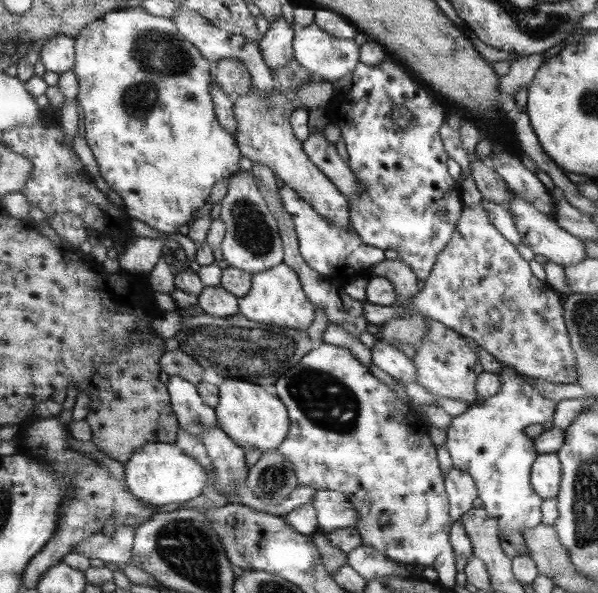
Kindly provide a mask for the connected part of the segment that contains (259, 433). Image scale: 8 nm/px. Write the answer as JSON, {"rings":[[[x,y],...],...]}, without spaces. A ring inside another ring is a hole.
{"rings":[[[223,378],[223,383],[218,386],[220,390],[219,404],[214,408],[217,417],[217,426],[221,427],[225,434],[229,435],[233,442],[237,443],[249,456],[262,454],[267,451],[275,451],[278,446],[288,438],[289,417],[288,407],[277,396],[267,394],[260,384],[245,382],[244,379]]]}

